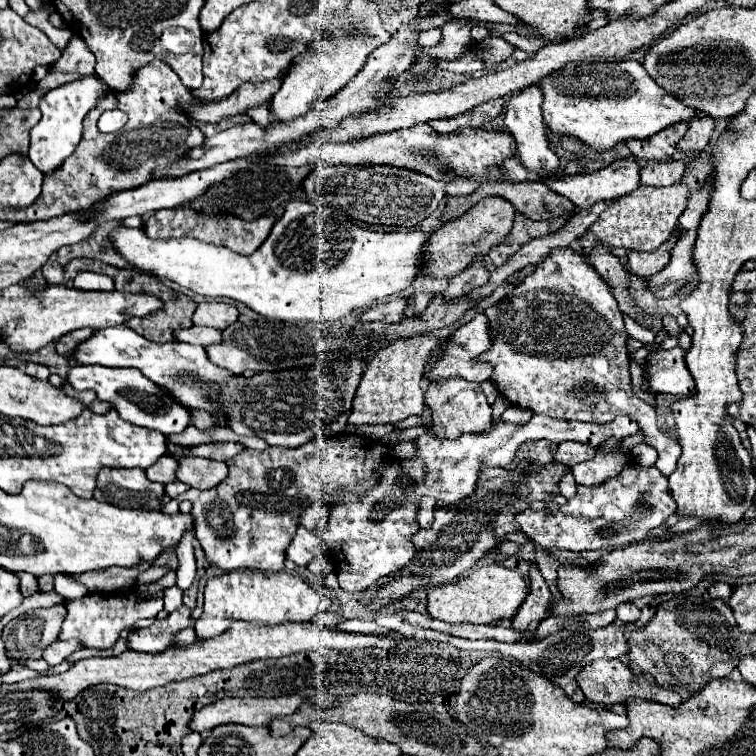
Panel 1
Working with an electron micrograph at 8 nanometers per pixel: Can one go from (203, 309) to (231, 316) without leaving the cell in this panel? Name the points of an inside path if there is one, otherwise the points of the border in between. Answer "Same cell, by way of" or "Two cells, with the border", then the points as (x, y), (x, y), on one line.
Same cell, by way of (217, 316)

